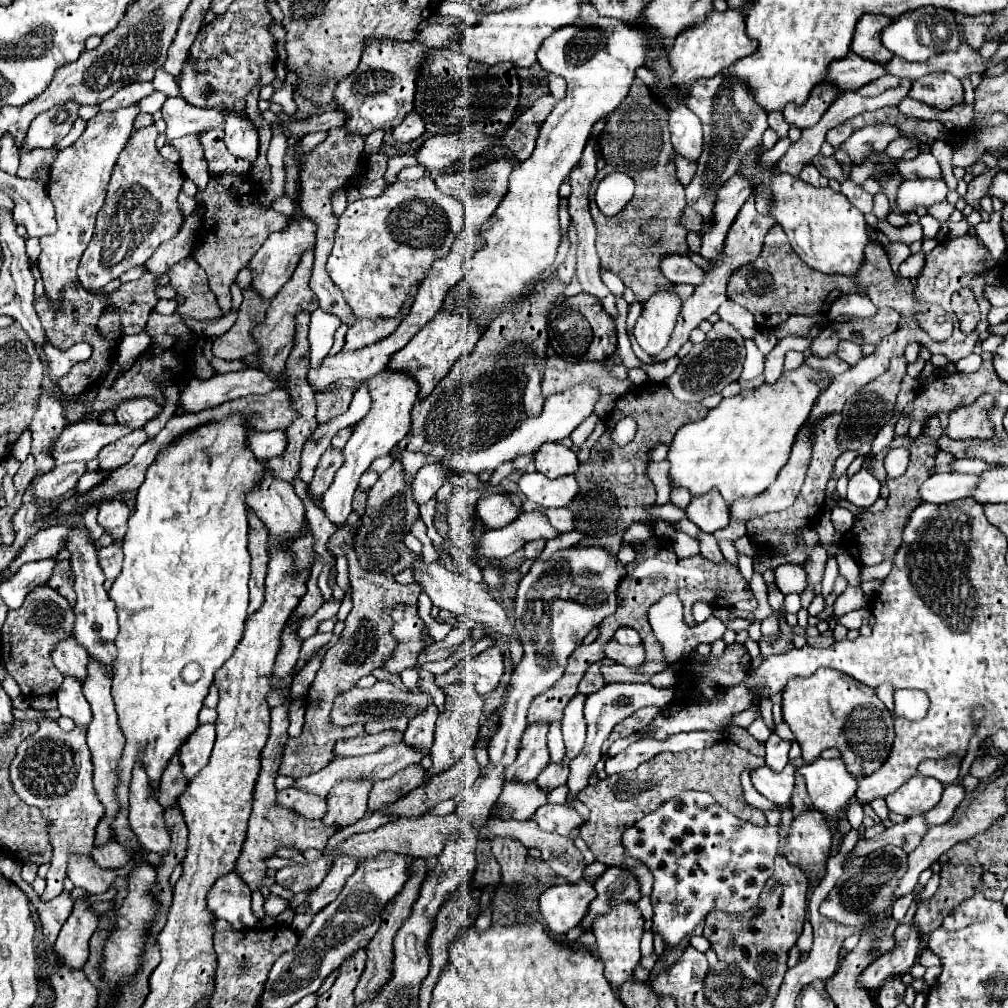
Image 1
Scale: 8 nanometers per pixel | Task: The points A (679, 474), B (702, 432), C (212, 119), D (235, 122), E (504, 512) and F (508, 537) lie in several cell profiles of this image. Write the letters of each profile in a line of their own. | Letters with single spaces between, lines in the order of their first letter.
A B
C
D
E
F

